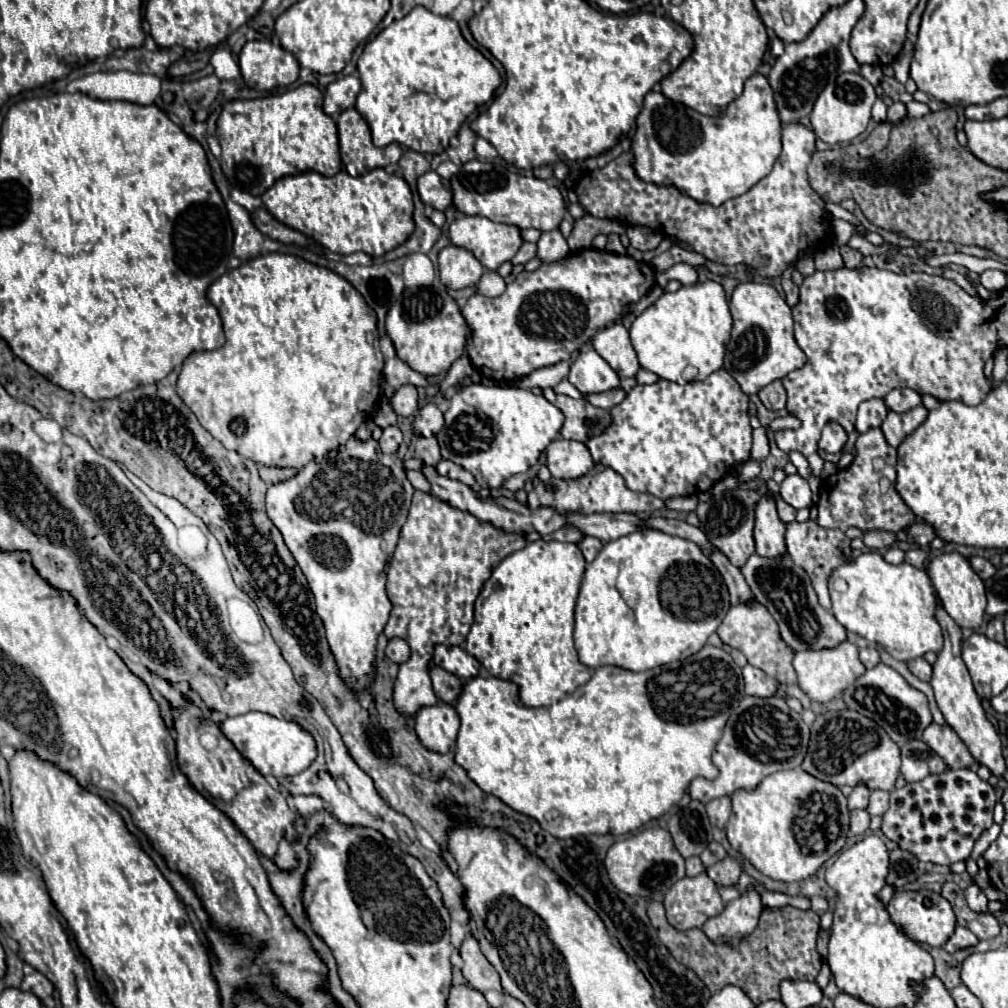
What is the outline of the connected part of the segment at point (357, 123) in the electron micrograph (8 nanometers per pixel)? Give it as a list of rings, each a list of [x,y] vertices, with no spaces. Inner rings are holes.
[[[346,109],[336,119],[338,137],[340,137],[340,157],[344,169],[352,175],[364,175],[370,169],[386,167],[399,161],[403,149],[392,143],[386,149],[378,149],[372,143],[368,123],[356,109]]]

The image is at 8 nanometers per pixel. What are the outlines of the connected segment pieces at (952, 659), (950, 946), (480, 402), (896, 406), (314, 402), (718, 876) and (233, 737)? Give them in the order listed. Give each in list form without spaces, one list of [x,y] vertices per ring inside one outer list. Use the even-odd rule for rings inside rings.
[[[944,609],[938,611],[938,621],[944,631],[944,647],[938,653],[938,661],[934,665],[934,675],[930,681],[938,709],[942,711],[946,723],[958,733],[958,737],[962,739],[962,743],[966,745],[966,749],[970,751],[974,761],[980,765],[986,765],[992,775],[1002,777],[1006,773],[1006,759],[1002,755],[1002,739],[1000,739],[1000,733],[996,731],[996,727],[986,719],[982,703],[972,687],[972,679],[968,675],[968,669],[962,661],[960,627],[952,621],[952,617]]]
[[[956,927],[954,935],[946,941],[944,949],[946,949],[948,953],[954,953],[954,951],[958,951],[958,949],[966,949],[966,947],[972,947],[972,945],[976,945],[976,943],[978,943],[978,937],[976,937],[970,929],[966,929],[966,927]]]
[[[472,383],[456,391],[456,395],[450,399],[450,409],[444,413],[444,421],[442,431],[436,435],[442,459],[448,459],[470,471],[482,489],[500,489],[512,475],[528,471],[528,467],[536,463],[538,455],[550,445],[550,441],[560,437],[564,415],[558,407],[554,407],[542,395],[534,395],[530,389]]]
[[[894,389],[890,391],[886,397],[884,397],[884,403],[890,411],[896,411],[896,413],[906,413],[914,407],[918,407],[922,403],[920,395],[912,389]]]
[[[268,253],[258,255],[246,263],[242,263],[236,269],[226,271],[218,281],[214,281],[208,287],[208,299],[218,309],[226,343],[220,349],[214,351],[200,351],[186,357],[182,371],[178,375],[178,395],[180,399],[190,407],[190,411],[196,415],[200,425],[218,439],[226,449],[234,449],[240,455],[256,461],[258,465],[276,465],[276,467],[296,467],[302,469],[306,463],[314,461],[316,457],[324,457],[338,445],[344,445],[360,427],[360,423],[374,411],[378,395],[380,395],[380,379],[384,369],[384,355],[380,351],[379,341],[376,336],[376,315],[374,309],[366,305],[362,295],[338,273],[312,265],[300,257],[284,255],[284,253]]]
[[[726,857],[722,861],[718,861],[716,865],[712,865],[706,873],[708,877],[718,885],[718,887],[732,887],[738,883],[738,877],[740,877],[740,865],[736,863],[734,857]]]
[[[254,711],[246,715],[228,717],[226,721],[220,723],[220,729],[226,735],[226,739],[230,739],[234,747],[242,753],[242,757],[248,759],[254,765],[254,769],[264,777],[266,775],[274,775],[274,777],[298,775],[306,767],[310,767],[310,763],[316,759],[316,745],[308,731],[304,731],[296,723],[288,723],[266,713]]]

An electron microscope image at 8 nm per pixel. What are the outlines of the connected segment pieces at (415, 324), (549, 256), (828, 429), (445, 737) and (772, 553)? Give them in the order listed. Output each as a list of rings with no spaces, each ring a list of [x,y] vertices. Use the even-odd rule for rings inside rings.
[[[442,285],[406,289],[388,311],[386,333],[392,339],[398,357],[426,377],[446,373],[450,365],[462,357],[468,347],[468,337],[472,335],[460,307]]]
[[[560,229],[554,231],[546,231],[542,233],[542,237],[538,239],[538,257],[544,263],[552,263],[552,261],[560,261],[570,253],[570,247],[564,239],[564,235],[560,233]]]
[[[828,423],[824,427],[824,431],[822,431],[818,447],[822,451],[826,451],[826,453],[840,453],[842,447],[844,447],[844,443],[846,443],[844,429],[840,425],[836,425],[836,423]]]
[[[434,705],[434,707],[422,707],[416,713],[416,735],[422,739],[424,747],[430,747],[430,751],[446,753],[456,743],[458,733],[458,715],[452,705]]]
[[[762,493],[756,505],[756,525],[754,525],[756,553],[762,557],[780,557],[786,553],[784,543],[784,523],[776,513],[776,503],[772,493]]]

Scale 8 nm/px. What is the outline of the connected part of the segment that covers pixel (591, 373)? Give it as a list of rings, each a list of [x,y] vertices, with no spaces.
[[[594,349],[580,351],[580,355],[570,365],[568,381],[580,393],[602,393],[616,389],[620,383],[616,371]]]

